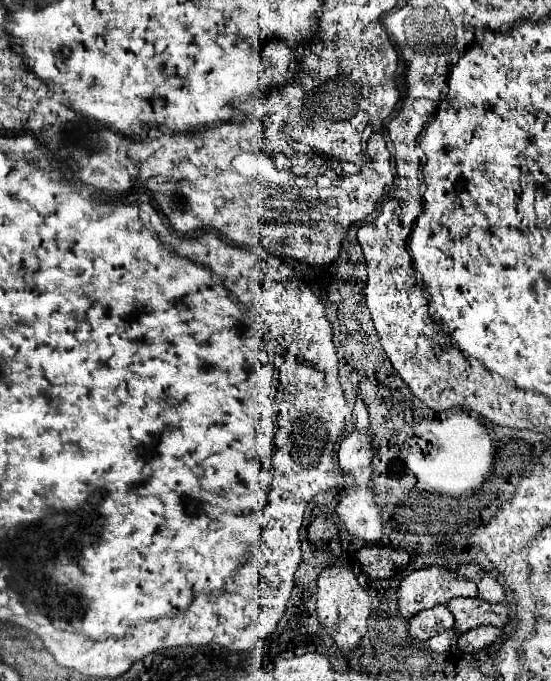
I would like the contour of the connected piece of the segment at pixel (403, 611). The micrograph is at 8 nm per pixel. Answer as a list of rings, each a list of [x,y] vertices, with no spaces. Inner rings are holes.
[[[423,568],[411,572],[401,580],[397,588],[397,612],[403,618],[415,616],[419,610],[447,604],[457,596],[477,596],[477,588],[471,580],[465,580],[449,568]]]

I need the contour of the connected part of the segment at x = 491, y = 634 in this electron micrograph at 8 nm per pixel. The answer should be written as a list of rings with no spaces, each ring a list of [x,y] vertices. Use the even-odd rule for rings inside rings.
[[[479,626],[475,630],[467,630],[457,638],[457,646],[461,652],[479,652],[491,646],[497,638],[503,636],[503,630],[495,626]]]

